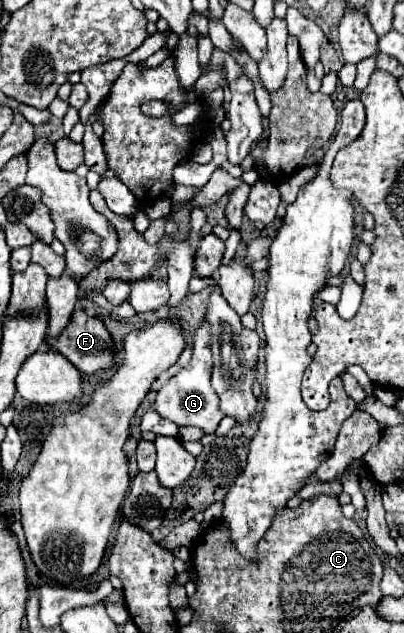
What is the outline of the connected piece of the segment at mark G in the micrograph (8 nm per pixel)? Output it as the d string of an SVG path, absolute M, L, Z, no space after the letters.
M207 319L201 321L201 325L197 327L197 331L193 333L193 357L187 363L187 367L183 371L179 371L175 377L171 377L159 391L155 397L155 411L181 425L197 425L201 427L205 433L213 433L219 425L219 421L225 417L219 411L219 397L215 397L215 391L211 389L211 325Z

